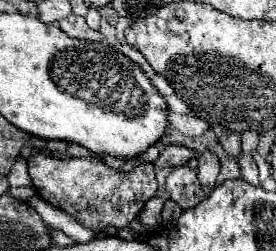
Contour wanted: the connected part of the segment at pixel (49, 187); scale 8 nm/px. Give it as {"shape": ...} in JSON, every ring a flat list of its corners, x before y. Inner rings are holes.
{"shape":[[32,154,28,158,28,176,40,196,72,214,80,224,92,230,102,230,108,226,124,228,138,218,144,204,156,194,156,178,152,164,140,164,130,174,122,176,112,168,106,168,102,160,94,154,84,158,54,158,44,154],[134,206,134,214,132,214]]}

